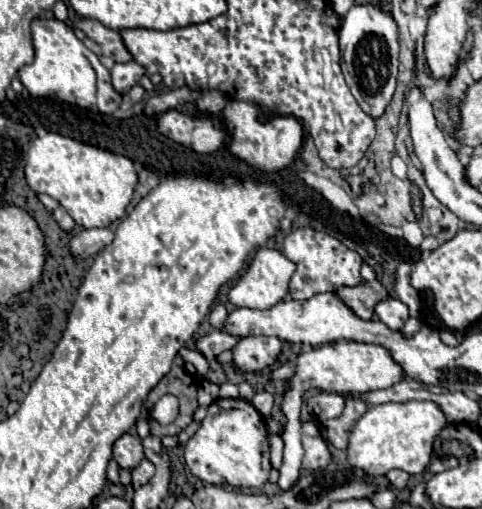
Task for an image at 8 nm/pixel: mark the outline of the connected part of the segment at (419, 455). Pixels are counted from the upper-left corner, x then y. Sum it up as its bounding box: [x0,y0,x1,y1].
[348,402,448,476]

